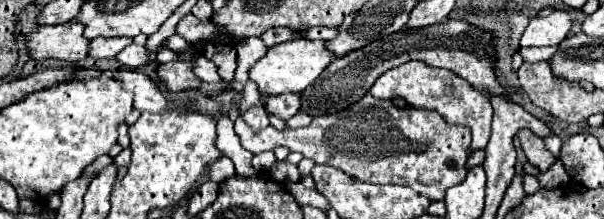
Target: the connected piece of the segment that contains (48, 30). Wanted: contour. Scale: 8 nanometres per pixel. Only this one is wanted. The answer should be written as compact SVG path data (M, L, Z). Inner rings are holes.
M71 20L57 26L41 26L27 38L31 56L41 58L59 58L77 62L89 56L89 44L83 36L83 24Z

